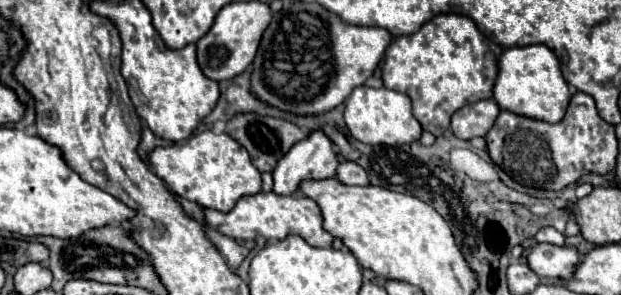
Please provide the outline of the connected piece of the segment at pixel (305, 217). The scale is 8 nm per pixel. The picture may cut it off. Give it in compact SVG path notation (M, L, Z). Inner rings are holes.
M258 193L252 197L242 197L236 207L230 213L220 213L212 209L204 209L206 223L212 229L218 229L220 233L236 239L236 241L248 241L256 237L264 239L284 239L288 235L300 235L308 245L312 247L332 247L334 237L324 231L322 227L322 213L316 201L312 201L306 195L276 195L276 193Z

